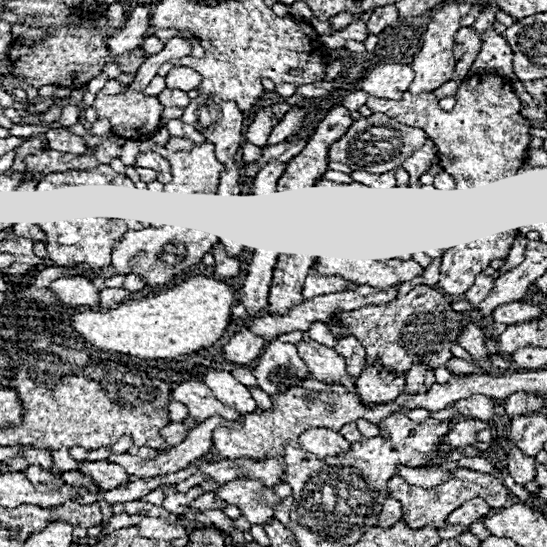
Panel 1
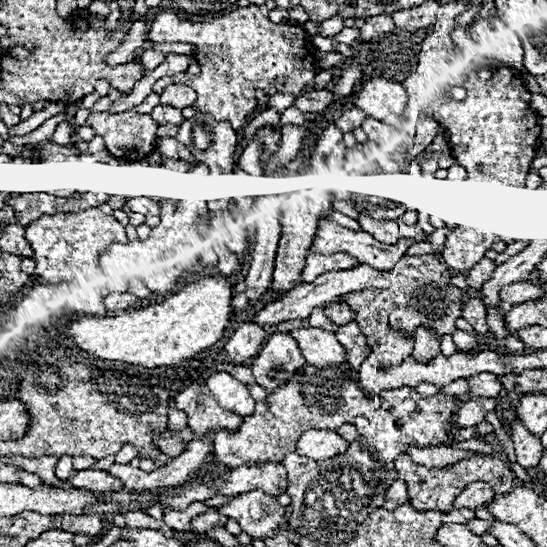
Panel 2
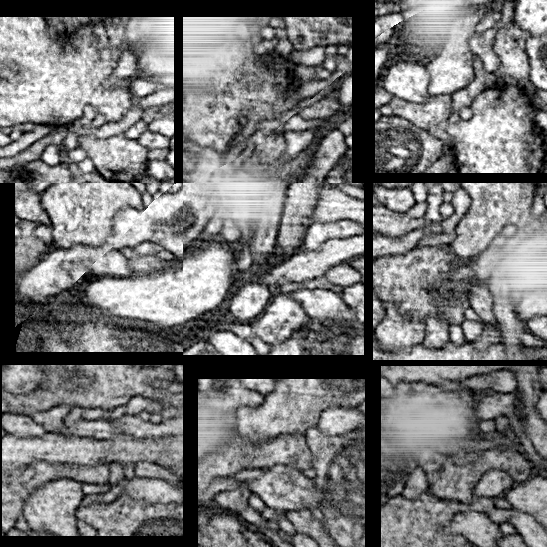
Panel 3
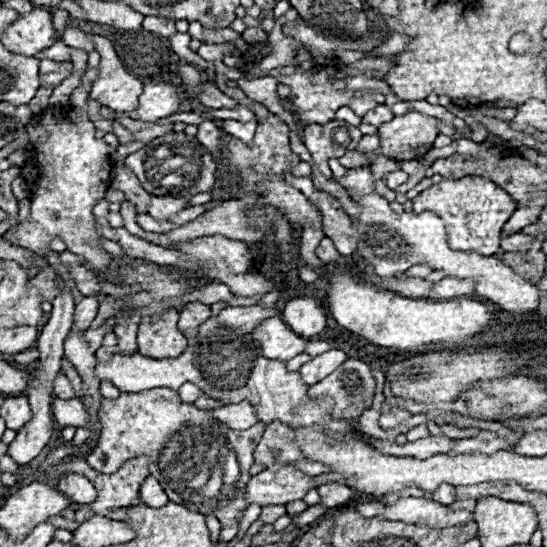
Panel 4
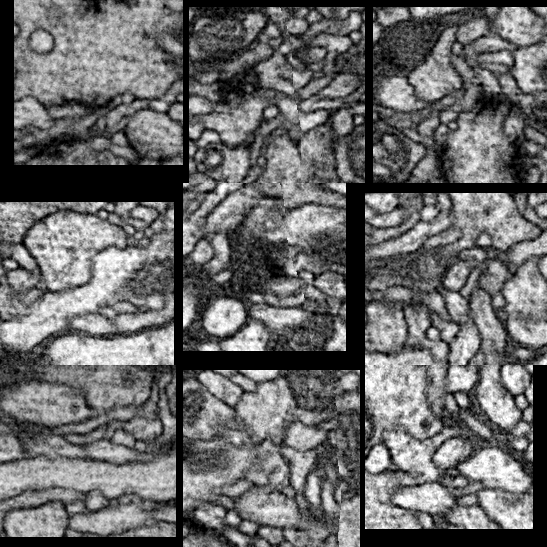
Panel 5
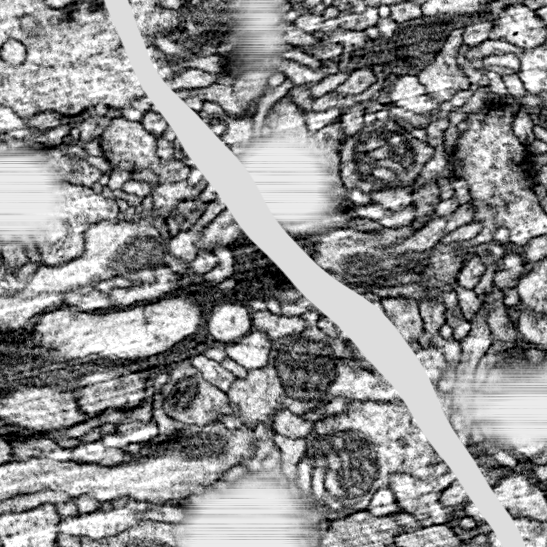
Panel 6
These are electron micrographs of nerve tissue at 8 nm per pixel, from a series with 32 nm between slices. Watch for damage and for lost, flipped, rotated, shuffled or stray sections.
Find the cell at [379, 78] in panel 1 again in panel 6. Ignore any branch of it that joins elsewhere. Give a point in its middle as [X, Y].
[409, 94]

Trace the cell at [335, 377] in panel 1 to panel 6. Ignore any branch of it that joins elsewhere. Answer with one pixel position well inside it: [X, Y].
[275, 327]

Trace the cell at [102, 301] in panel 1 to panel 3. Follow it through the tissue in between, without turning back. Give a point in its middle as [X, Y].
[147, 265]

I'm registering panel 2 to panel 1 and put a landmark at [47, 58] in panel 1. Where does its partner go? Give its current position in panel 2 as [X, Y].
[40, 71]

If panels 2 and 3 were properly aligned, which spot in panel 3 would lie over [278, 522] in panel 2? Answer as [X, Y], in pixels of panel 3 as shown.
[301, 495]

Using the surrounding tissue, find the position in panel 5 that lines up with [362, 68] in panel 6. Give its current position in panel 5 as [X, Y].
[346, 72]

